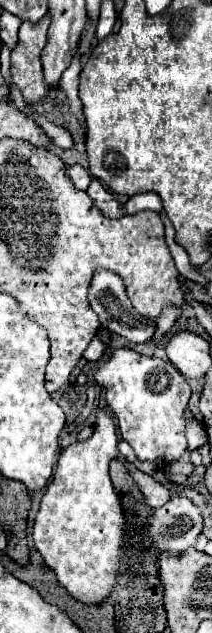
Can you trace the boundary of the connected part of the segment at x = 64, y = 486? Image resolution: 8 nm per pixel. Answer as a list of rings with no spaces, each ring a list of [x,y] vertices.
[[[98,407],[94,435],[62,451],[54,469],[54,479],[34,519],[36,549],[64,589],[86,605],[102,605],[116,589],[122,551],[126,541],[134,535],[134,531],[128,529],[130,523],[122,509],[122,499],[108,475],[108,465],[118,455],[116,443],[114,417],[108,407]]]

